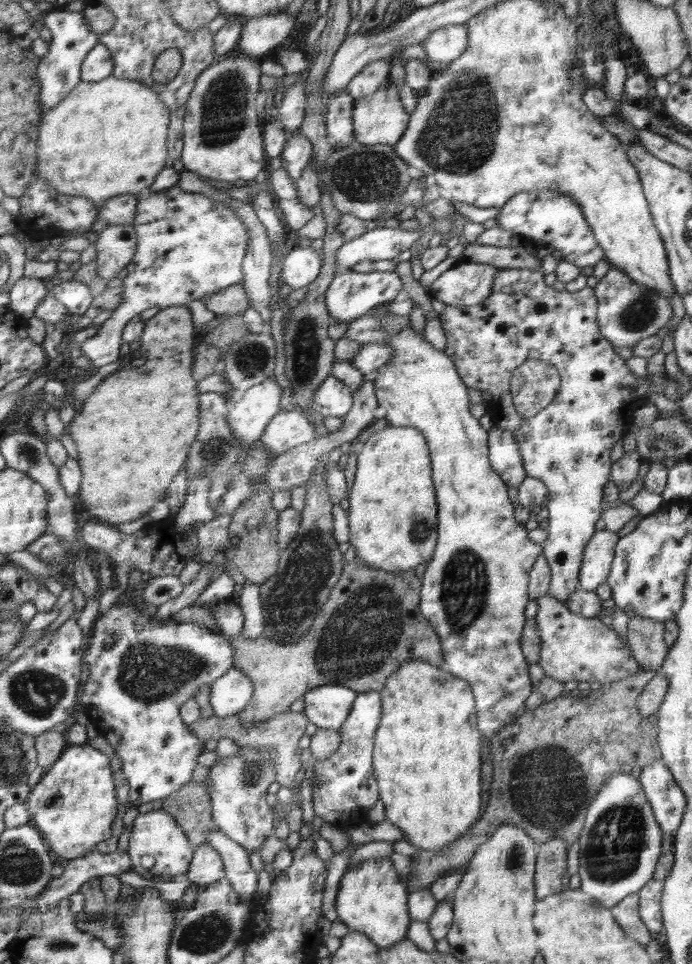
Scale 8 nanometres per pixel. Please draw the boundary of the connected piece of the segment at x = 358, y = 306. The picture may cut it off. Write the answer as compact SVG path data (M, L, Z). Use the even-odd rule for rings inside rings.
M350 270L338 272L333 278L330 288L327 290L326 301L327 309L331 316L335 316L342 322L351 322L355 318L361 317L367 310L379 306L387 301L394 301L396 294L402 292L402 282L398 274L394 271L372 271Z

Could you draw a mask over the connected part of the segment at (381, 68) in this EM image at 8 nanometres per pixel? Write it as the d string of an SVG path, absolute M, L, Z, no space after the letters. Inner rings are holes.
M386 57L368 64L352 77L345 90L355 100L376 92L382 86L387 86L390 63L392 59Z

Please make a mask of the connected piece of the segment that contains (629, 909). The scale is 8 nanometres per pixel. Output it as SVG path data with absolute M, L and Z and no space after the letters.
M638 894L625 897L619 905L614 906L611 913L618 920L618 924L627 932L632 941L640 943L644 948L650 943L652 933L643 924L642 916L639 914Z

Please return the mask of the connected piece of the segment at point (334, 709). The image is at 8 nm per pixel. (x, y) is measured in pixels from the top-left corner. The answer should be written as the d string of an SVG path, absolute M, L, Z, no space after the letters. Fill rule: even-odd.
M332 683L312 689L302 697L305 702L303 712L308 717L311 725L316 725L318 729L340 729L351 714L352 705L354 705L357 692L350 690L350 687L342 686L340 683Z

